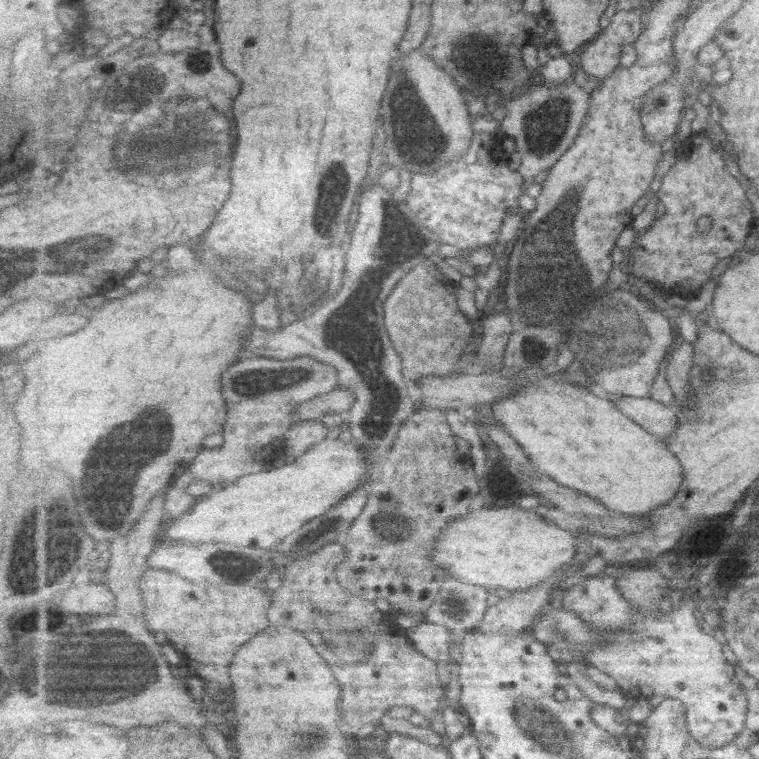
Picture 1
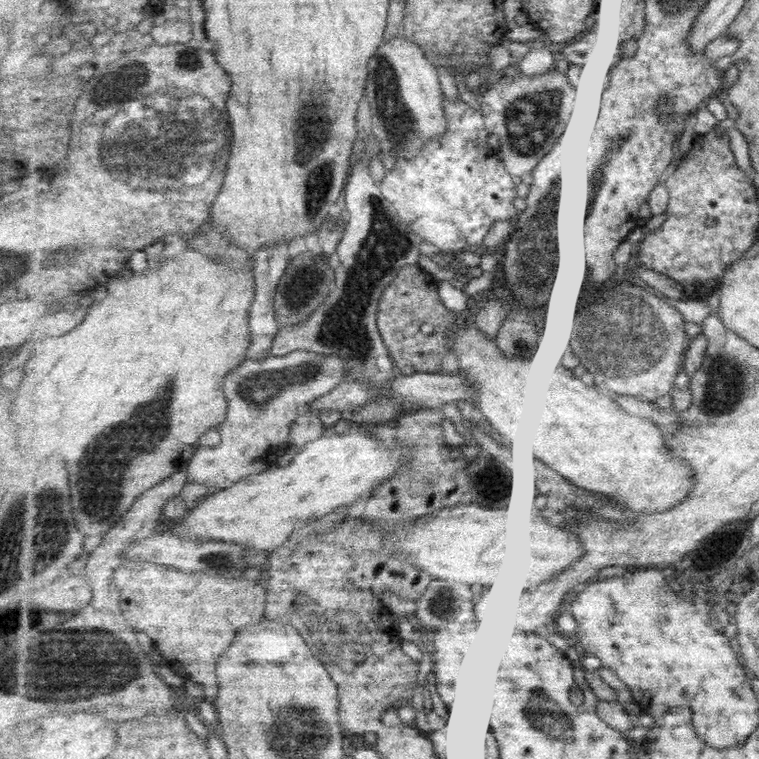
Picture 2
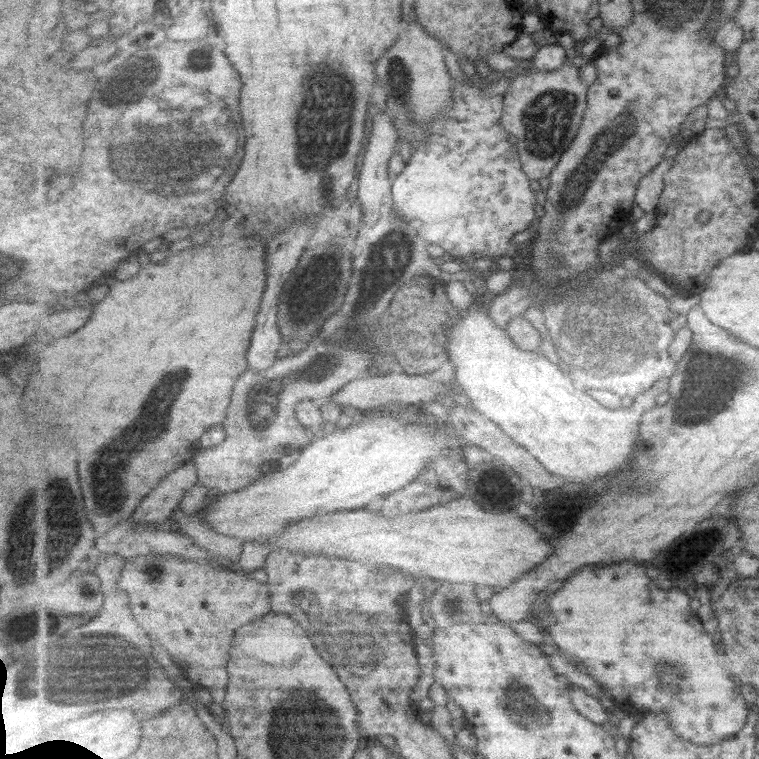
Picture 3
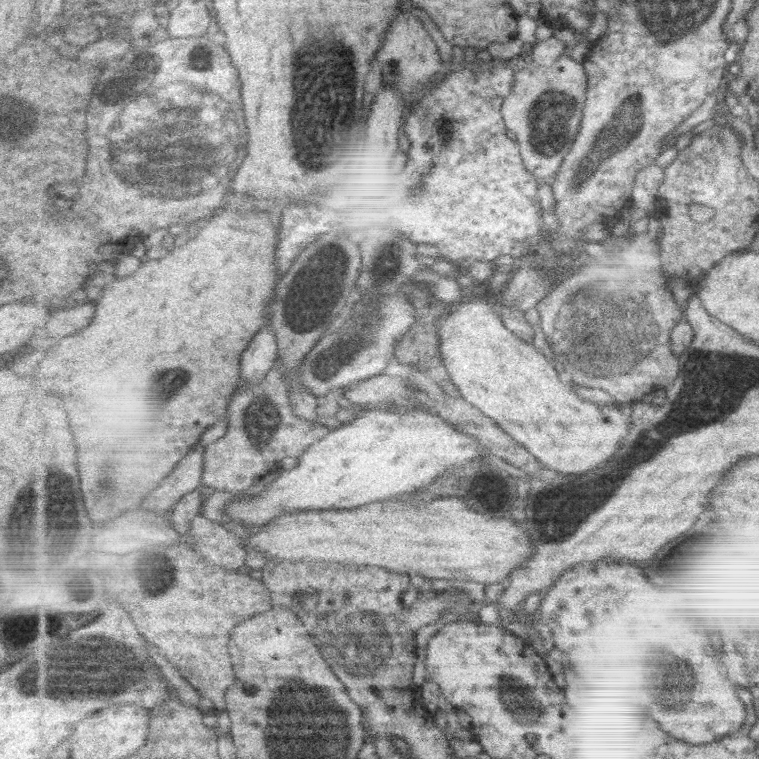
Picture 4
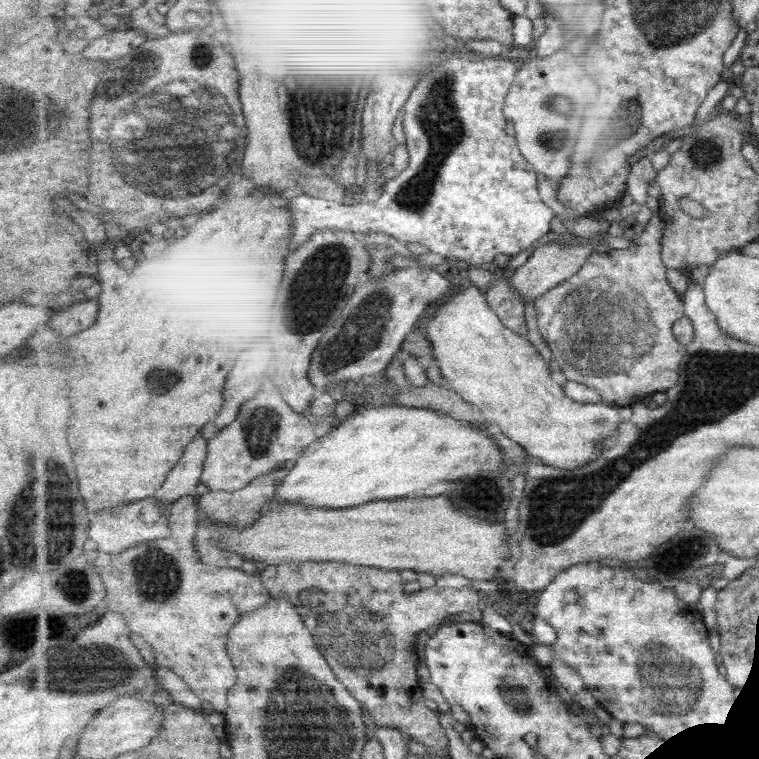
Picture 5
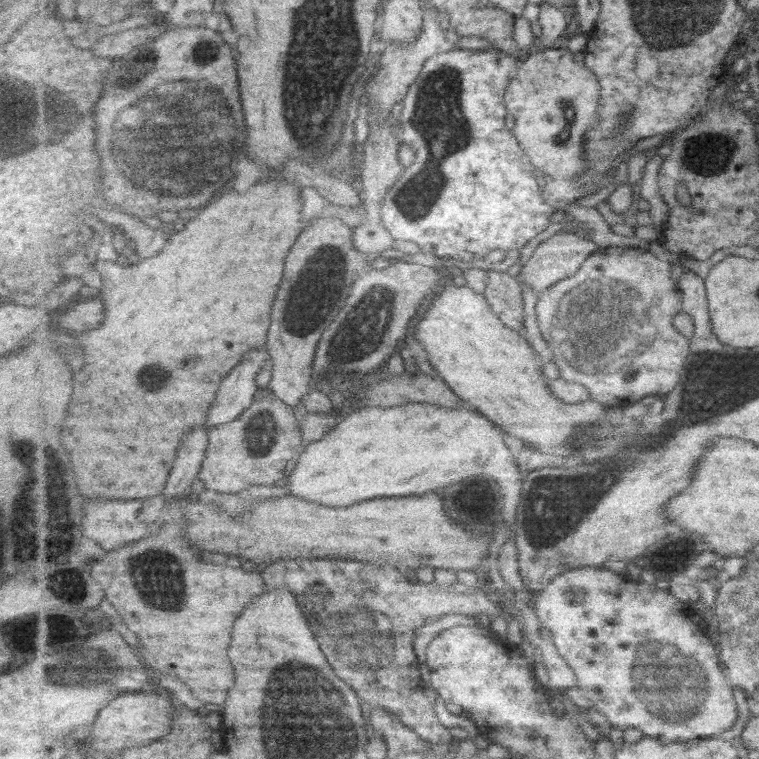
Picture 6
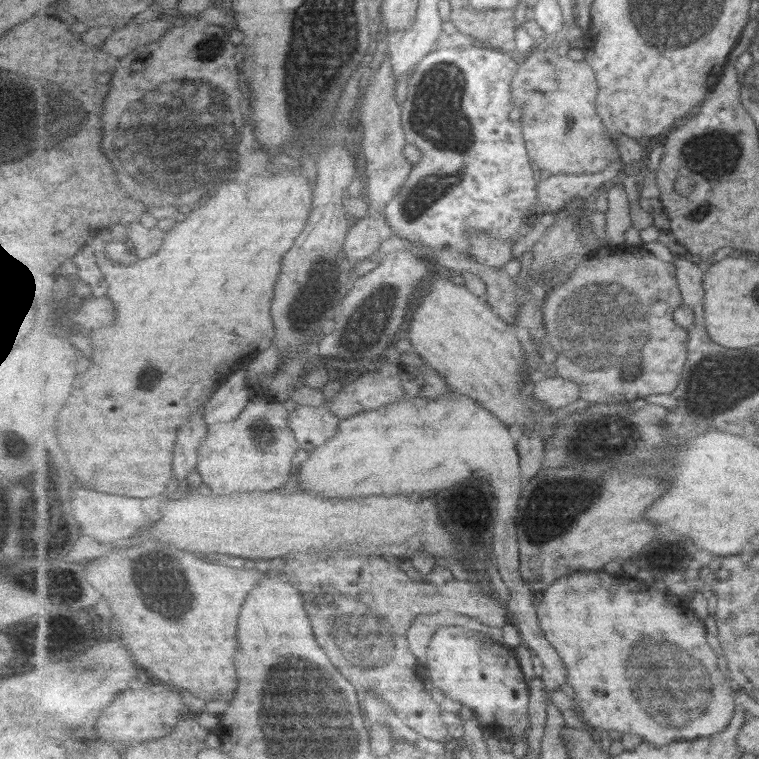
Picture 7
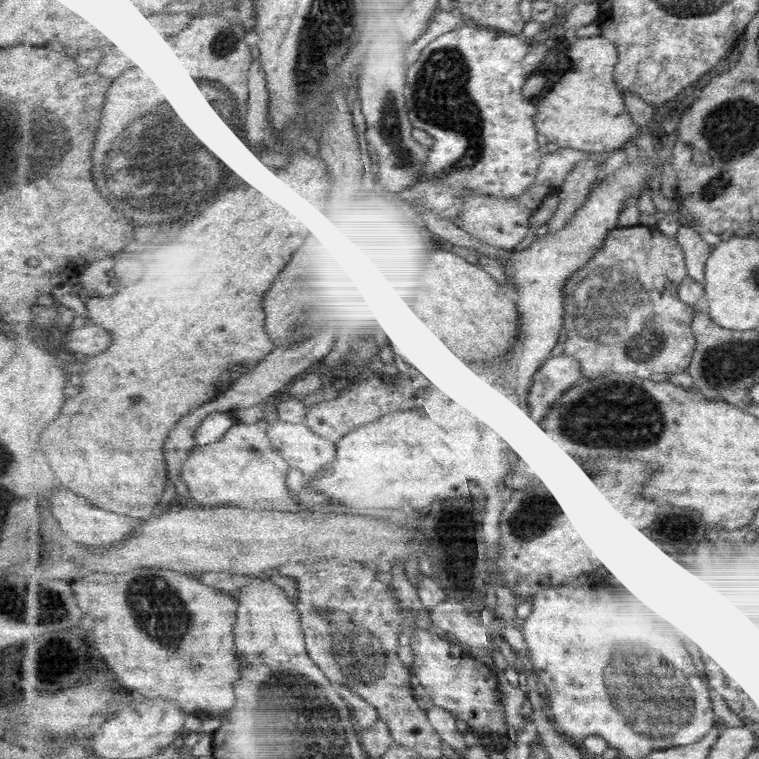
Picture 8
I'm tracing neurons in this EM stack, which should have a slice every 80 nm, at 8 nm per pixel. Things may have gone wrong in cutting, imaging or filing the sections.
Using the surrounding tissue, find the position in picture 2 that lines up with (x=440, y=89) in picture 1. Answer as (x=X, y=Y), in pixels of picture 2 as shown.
(x=422, y=86)

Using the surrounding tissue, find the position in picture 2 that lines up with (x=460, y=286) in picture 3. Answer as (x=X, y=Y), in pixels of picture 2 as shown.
(x=448, y=284)

